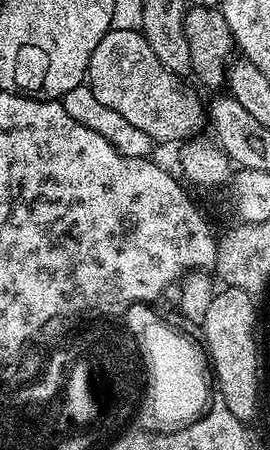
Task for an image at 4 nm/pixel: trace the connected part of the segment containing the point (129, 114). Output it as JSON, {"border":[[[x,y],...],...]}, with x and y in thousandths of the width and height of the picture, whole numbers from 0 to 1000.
{"border":[[[404,67],[393,80],[348,107],[348,124],[333,124],[319,187],[363,213],[393,240],[422,240],[437,258],[481,267],[496,284],[541,293],[567,318],[678,318],[722,307],[763,280],[763,236],[693,189],[685,176],[630,160],[570,124],[570,107],[533,84],[519,67]]]}

